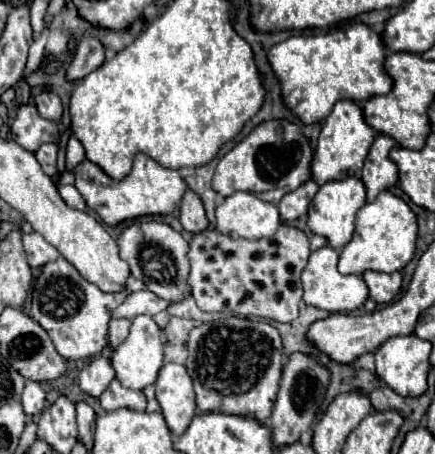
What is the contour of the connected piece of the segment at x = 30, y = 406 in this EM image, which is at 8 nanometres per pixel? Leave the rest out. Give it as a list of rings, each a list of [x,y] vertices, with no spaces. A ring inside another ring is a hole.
[[[27,381],[25,389],[23,389],[21,403],[23,403],[23,409],[25,409],[25,413],[29,417],[41,413],[43,407],[45,407],[45,391],[43,391],[43,387],[37,381]]]

